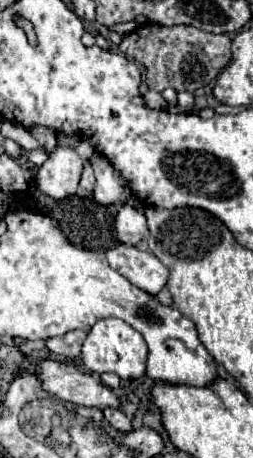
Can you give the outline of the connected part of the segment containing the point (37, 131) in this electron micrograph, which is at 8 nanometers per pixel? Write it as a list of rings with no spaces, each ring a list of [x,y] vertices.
[[[32,125],[32,127],[26,127],[26,129],[28,129],[28,133],[30,133],[34,139],[38,139],[44,147],[52,149],[52,147],[56,145],[56,133],[54,133],[52,129],[42,127],[42,125]]]

